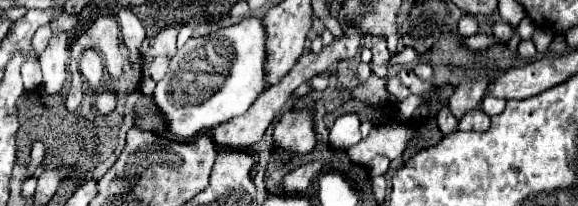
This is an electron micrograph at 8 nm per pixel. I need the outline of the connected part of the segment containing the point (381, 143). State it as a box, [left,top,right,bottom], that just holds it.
[345,123,413,165]

